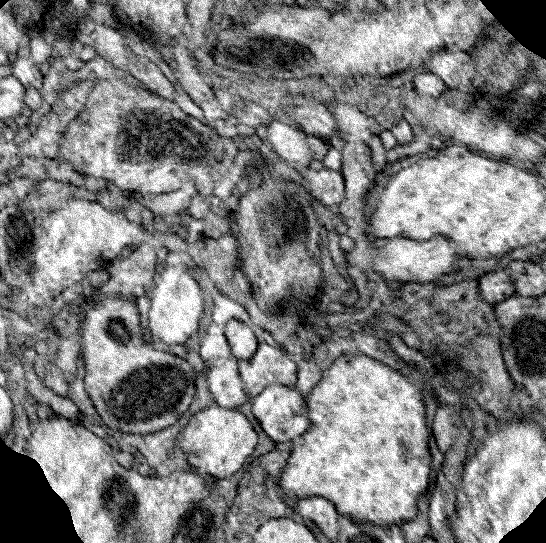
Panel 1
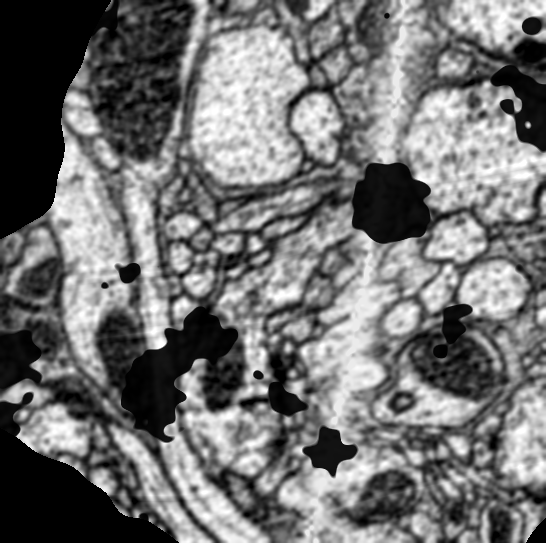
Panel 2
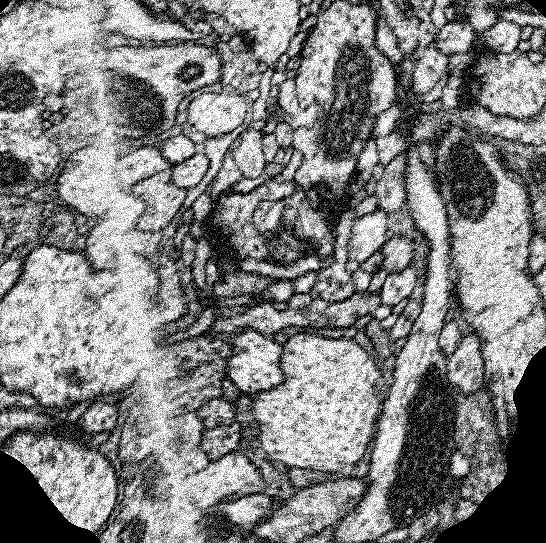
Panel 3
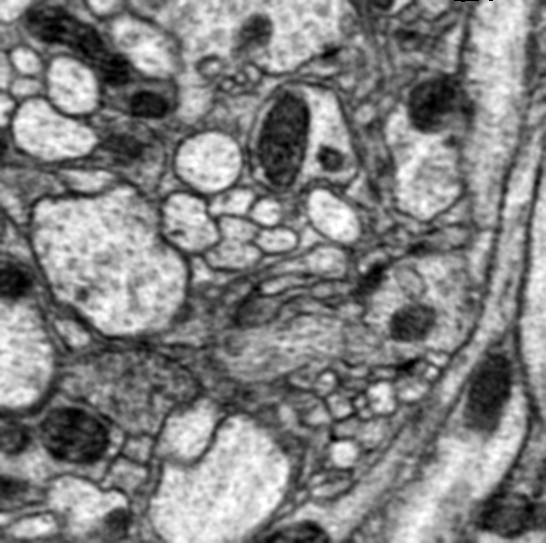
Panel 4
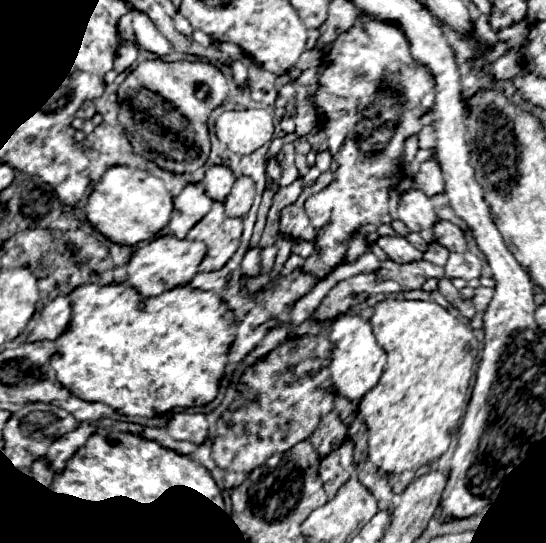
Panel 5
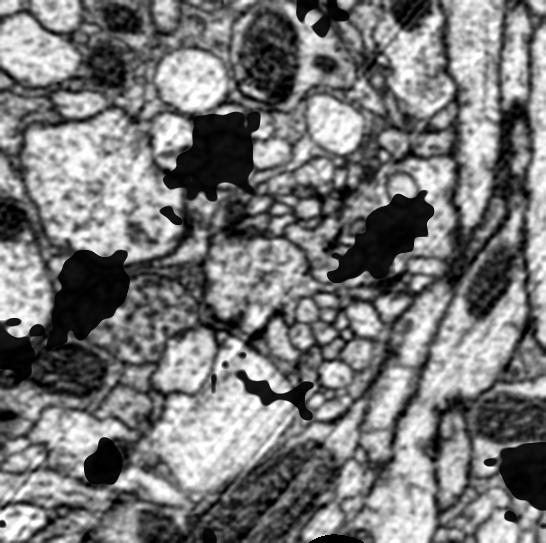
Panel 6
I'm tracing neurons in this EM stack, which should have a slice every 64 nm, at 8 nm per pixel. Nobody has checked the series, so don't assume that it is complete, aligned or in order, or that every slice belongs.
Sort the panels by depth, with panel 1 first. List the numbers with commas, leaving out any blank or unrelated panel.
1, 3, 5, 2, 4, 6

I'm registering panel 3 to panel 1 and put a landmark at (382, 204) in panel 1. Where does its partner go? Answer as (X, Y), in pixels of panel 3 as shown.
(324, 337)

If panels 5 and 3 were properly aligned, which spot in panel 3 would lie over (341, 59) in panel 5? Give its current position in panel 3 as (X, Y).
(317, 47)

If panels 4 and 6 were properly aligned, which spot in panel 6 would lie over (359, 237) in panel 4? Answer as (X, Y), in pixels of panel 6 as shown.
(357, 143)

